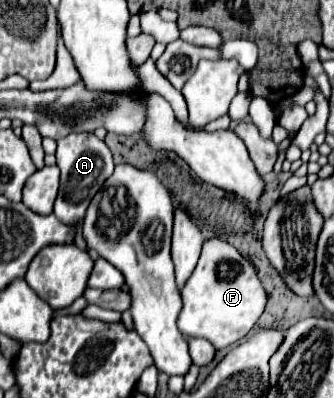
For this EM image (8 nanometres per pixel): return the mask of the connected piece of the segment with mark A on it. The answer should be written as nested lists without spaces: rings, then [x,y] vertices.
[[[71,133],[71,135],[57,141],[57,153],[55,155],[57,155],[57,165],[61,169],[61,187],[59,187],[59,195],[55,199],[55,211],[53,213],[61,223],[73,225],[77,229],[75,245],[79,249],[87,249],[85,239],[81,237],[81,231],[79,231],[79,223],[83,221],[83,215],[85,215],[89,201],[103,187],[105,179],[115,169],[111,151],[105,145],[105,141],[97,139],[93,133]]]

